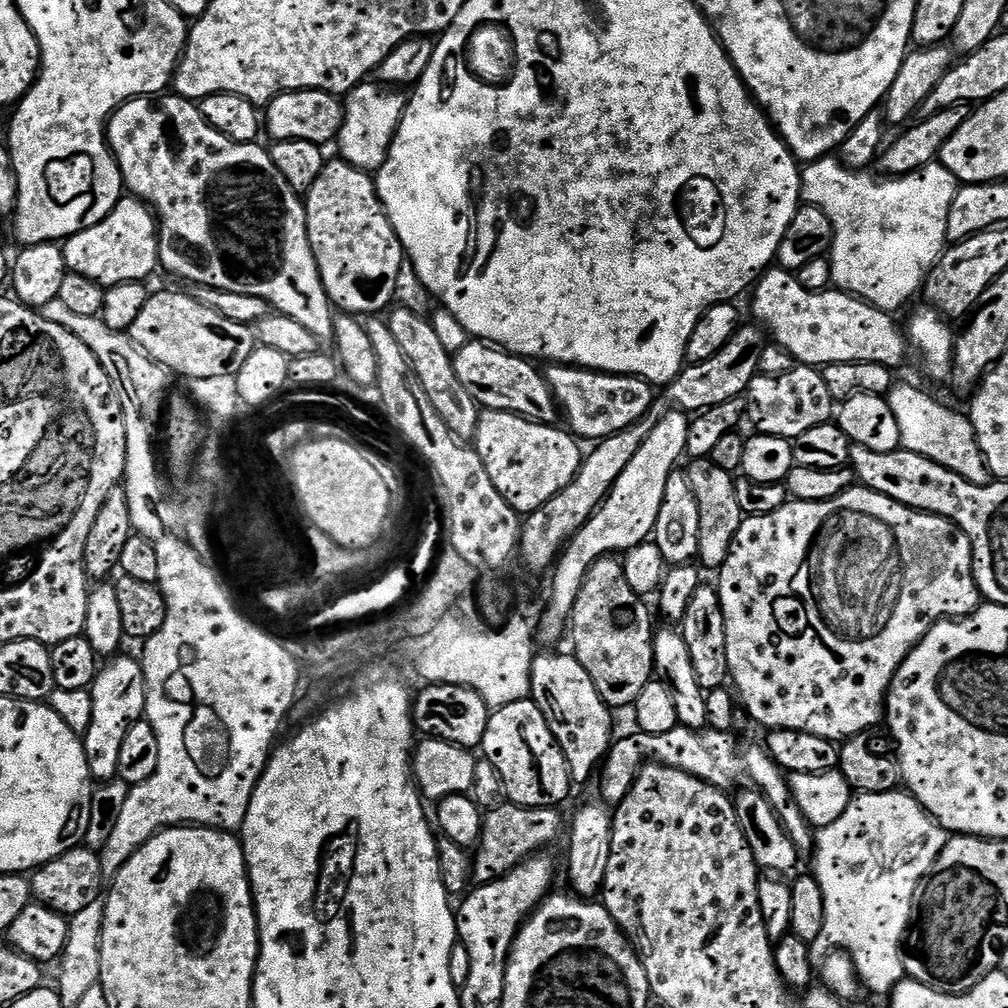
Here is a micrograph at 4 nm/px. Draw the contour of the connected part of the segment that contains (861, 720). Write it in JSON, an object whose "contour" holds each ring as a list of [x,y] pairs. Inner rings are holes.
{"contour":[[[863,486],[847,488],[842,494],[822,502],[792,500],[770,514],[745,518],[740,523],[738,534],[734,534],[730,554],[726,554],[726,562],[718,569],[718,576],[722,618],[726,618],[726,658],[730,684],[739,703],[744,703],[749,718],[761,724],[764,730],[798,730],[818,734],[818,738],[833,742],[843,742],[851,736],[872,732],[875,724],[885,719],[888,687],[910,650],[914,650],[918,641],[940,621],[970,616],[982,603],[980,587],[976,585],[976,575],[972,569],[972,543],[953,520],[919,512],[902,502],[894,502],[894,498],[886,494],[878,494]]]}

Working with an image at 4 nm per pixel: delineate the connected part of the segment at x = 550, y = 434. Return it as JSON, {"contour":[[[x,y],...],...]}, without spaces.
{"contour":[[[481,411],[474,447],[490,474],[490,482],[498,486],[498,494],[516,512],[537,512],[554,494],[558,494],[578,474],[582,459],[577,437],[560,426],[535,424],[509,412]]]}

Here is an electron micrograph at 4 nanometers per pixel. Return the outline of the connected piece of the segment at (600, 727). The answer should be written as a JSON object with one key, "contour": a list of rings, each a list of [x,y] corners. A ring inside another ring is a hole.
{"contour":[[[544,650],[544,653],[532,658],[532,695],[538,710],[546,718],[558,746],[568,763],[568,772],[572,775],[573,785],[587,782],[592,771],[603,765],[609,748],[614,743],[612,736],[613,709],[604,703],[604,699],[594,690],[590,674],[582,670],[575,655],[559,656],[556,650]]]}

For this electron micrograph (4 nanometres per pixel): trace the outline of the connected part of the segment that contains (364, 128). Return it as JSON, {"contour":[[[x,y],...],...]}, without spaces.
{"contour":[[[362,83],[354,91],[348,93],[343,101],[344,121],[338,137],[339,159],[369,174],[379,172],[386,162],[406,103],[405,97],[403,95],[400,97],[396,93],[399,91],[388,86],[381,86],[379,83],[376,83],[377,85],[372,83]]]}

